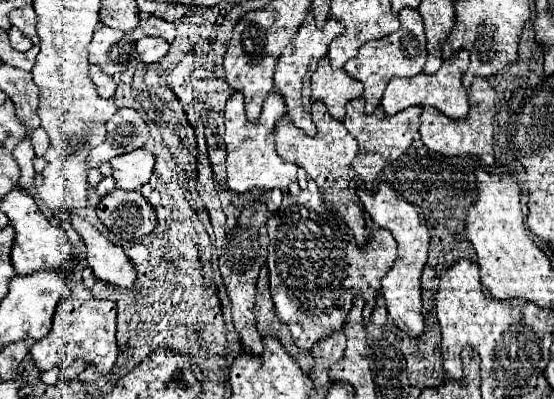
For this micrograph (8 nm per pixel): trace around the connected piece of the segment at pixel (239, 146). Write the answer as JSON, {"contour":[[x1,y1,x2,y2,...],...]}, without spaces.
{"contour":[[275,91,265,99,261,109,259,123,249,123,245,119,244,97,242,93,235,92,225,105,225,145,227,145,227,185,237,193,247,193,253,189,271,191,279,189,283,193,289,191,289,185,297,181,297,165,283,161,275,151,275,121,285,115,283,97]]}

